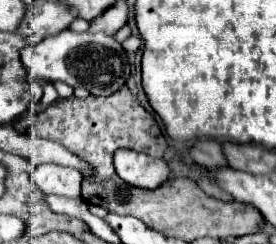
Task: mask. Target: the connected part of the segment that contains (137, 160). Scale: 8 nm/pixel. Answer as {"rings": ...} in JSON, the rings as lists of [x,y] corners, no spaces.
{"rings":[[[118,150],[114,154],[116,174],[130,186],[136,188],[158,188],[170,176],[170,166],[166,160],[150,158],[136,150]]]}

